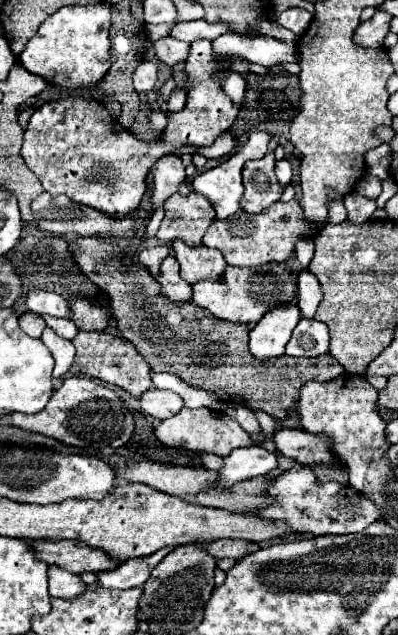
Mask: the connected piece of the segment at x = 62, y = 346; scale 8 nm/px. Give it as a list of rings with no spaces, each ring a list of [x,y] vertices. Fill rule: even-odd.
[[[45,328],[43,336],[41,336],[43,344],[51,350],[53,358],[55,358],[55,370],[53,370],[53,378],[61,378],[63,374],[67,374],[67,370],[73,364],[75,358],[75,348],[69,340],[57,336],[51,328]]]

